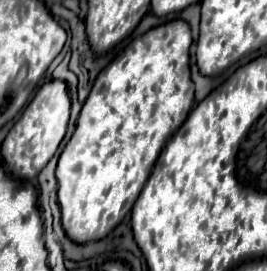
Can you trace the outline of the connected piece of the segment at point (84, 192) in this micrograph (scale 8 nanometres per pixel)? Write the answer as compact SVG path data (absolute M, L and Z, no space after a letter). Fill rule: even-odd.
M181 19L155 27L125 47L125 51L95 79L77 119L77 129L57 163L61 223L73 243L85 245L89 241L105 239L131 213L133 203L137 201L145 181L149 179L149 173L153 171L153 161L157 161L169 137L173 137L173 133L183 125L185 117L193 109L195 85L189 77L191 41L191 29Z

